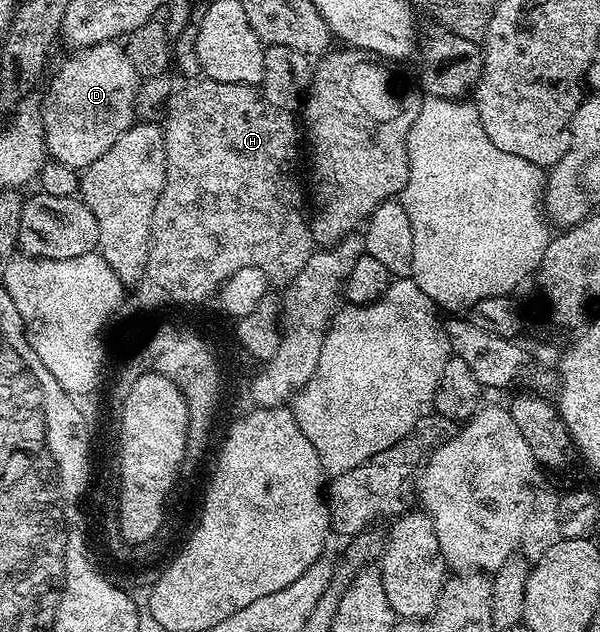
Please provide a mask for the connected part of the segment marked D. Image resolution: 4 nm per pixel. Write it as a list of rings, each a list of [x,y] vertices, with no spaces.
[[[110,42],[107,44],[96,44],[90,48],[83,48],[72,53],[70,60],[65,60],[61,64],[61,69],[53,76],[53,81],[49,84],[49,89],[43,92],[42,116],[43,126],[46,134],[46,150],[48,155],[52,157],[56,163],[66,164],[74,170],[84,170],[87,166],[91,166],[91,162],[95,162],[95,158],[99,158],[99,154],[107,154],[107,150],[111,150],[111,146],[115,146],[115,142],[135,123],[133,116],[133,107],[139,104],[139,77],[135,66],[131,66],[131,58],[127,58],[124,47],[120,43]]]

